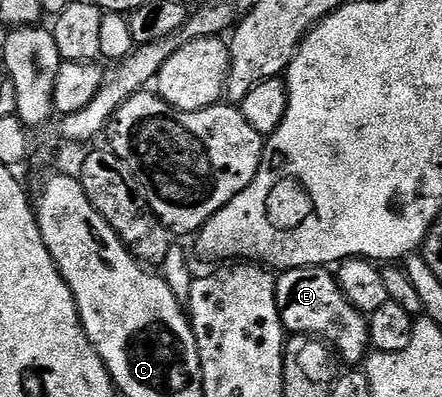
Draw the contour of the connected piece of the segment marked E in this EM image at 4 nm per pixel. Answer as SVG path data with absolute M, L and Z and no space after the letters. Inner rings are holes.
M309 265L285 270L274 286L282 328L287 334L306 334L318 338L333 349L339 358L358 363L370 349L367 314L360 312L342 293L335 274L329 268Z

